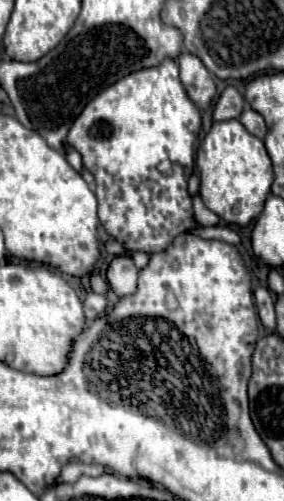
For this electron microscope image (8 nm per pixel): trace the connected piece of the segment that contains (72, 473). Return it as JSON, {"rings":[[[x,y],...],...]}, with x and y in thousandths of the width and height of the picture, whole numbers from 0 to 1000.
{"rings":[[[250,920],[222,932],[215,956],[229,964],[264,964],[285,948],[335,952],[335,948],[363,948],[363,944],[370,944],[370,936],[356,928],[306,928],[306,924],[285,924],[285,920]]]}

